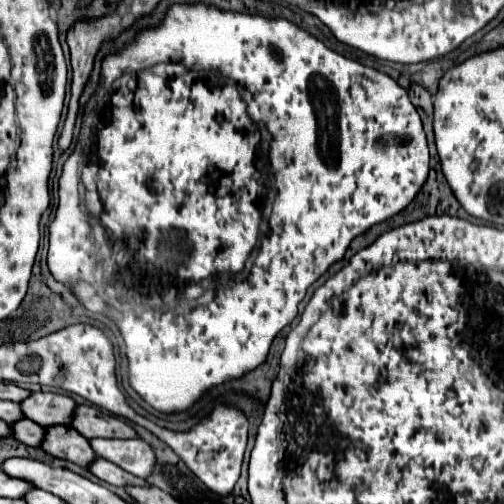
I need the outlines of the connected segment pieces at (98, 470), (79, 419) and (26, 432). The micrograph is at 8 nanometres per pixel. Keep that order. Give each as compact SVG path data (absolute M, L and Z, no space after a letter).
M96 459L96 461L90 465L90 471L92 471L98 479L102 479L102 481L114 485L114 487L128 487L128 485L150 487L144 479L132 477L128 471L116 467L114 463L110 463L110 461L106 461L106 459Z
M80 405L74 413L74 421L72 427L88 437L106 437L106 439L134 439L138 437L136 431L122 419L104 413L102 409L94 407L94 405Z
M30 419L16 421L16 425L12 425L12 429L14 429L14 437L30 447L40 447L44 441L44 433L46 433L46 427L40 427Z

